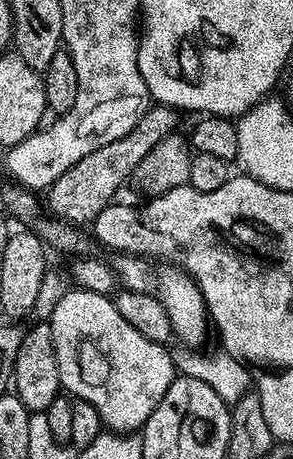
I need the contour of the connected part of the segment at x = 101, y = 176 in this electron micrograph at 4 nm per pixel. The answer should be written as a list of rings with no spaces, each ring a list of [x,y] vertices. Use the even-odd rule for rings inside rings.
[[[151,105],[140,116],[136,128],[120,140],[112,140],[112,144],[104,144],[104,148],[96,148],[96,152],[88,152],[84,160],[76,160],[64,176],[60,176],[53,182],[49,190],[45,191],[44,202],[49,213],[55,218],[62,219],[66,223],[86,224],[93,223],[105,206],[111,205],[118,194],[118,189],[126,181],[135,177],[138,165],[160,144],[165,138],[171,137],[178,126],[179,111],[171,106]]]

